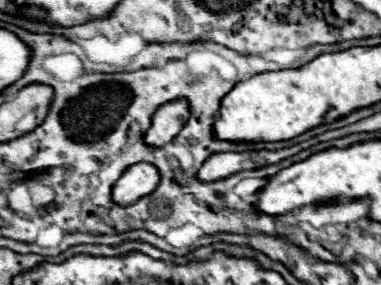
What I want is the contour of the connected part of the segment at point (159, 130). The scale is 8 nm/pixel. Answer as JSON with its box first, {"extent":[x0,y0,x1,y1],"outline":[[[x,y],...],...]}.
{"extent":[144,99,190,147],"outline":[[[186,99],[170,101],[156,109],[152,117],[152,125],[144,135],[144,143],[148,147],[164,147],[174,141],[178,131],[184,127],[184,121],[190,117]]]}

